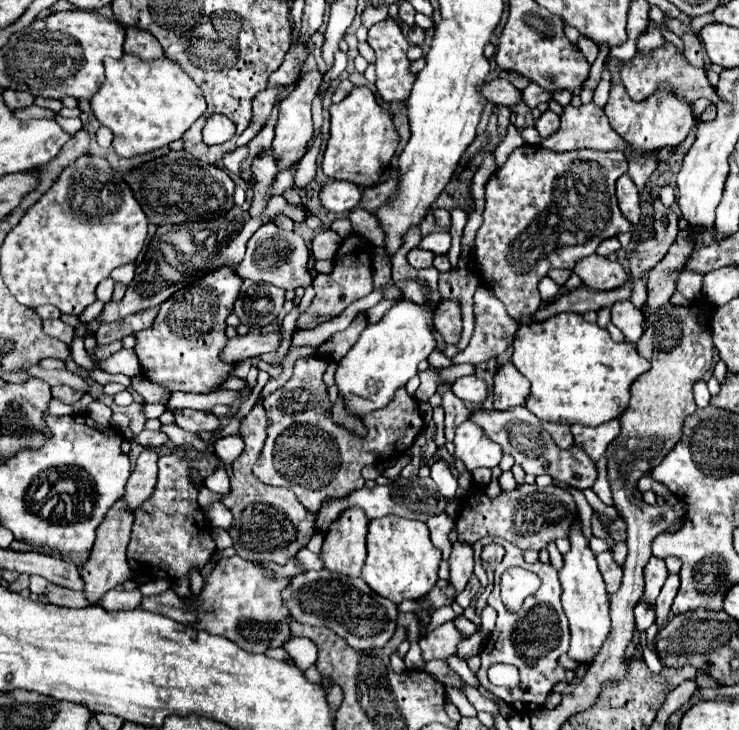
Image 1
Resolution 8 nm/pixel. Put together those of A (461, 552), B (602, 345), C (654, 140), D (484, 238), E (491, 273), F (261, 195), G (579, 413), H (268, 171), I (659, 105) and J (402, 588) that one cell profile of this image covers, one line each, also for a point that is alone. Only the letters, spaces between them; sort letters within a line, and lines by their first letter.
A
B G
C I
D E
F H
J

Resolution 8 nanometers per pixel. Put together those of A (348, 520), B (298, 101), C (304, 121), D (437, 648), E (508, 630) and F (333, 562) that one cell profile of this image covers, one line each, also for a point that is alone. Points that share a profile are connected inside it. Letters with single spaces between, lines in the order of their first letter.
A F
B C
D
E

